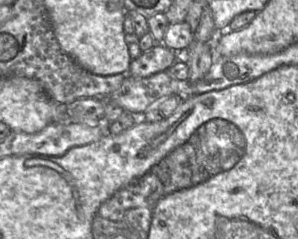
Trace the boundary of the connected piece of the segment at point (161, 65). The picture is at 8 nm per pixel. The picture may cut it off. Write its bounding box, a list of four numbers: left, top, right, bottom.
[127,44,178,78]

